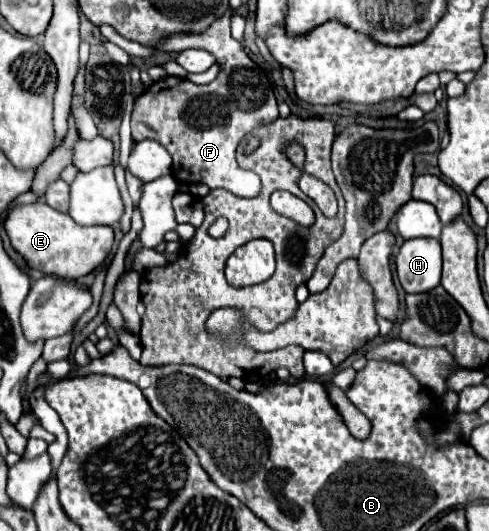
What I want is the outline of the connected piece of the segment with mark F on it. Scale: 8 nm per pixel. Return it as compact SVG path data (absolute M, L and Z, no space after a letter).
M224 17L218 19L210 29L206 29L200 35L168 37L162 45L188 45L196 49L208 49L220 63L220 73L208 85L196 85L192 81L172 81L172 91L144 91L134 101L132 137L136 141L154 139L162 143L172 153L172 159L174 159L172 175L180 183L206 183L210 189L222 187L222 189L232 191L238 197L256 197L256 193L260 193L260 179L258 175L252 175L250 171L244 171L238 167L236 149L246 133L278 117L276 97L274 97L274 91L266 73L248 57L242 43L232 39L230 29L224 25Z

